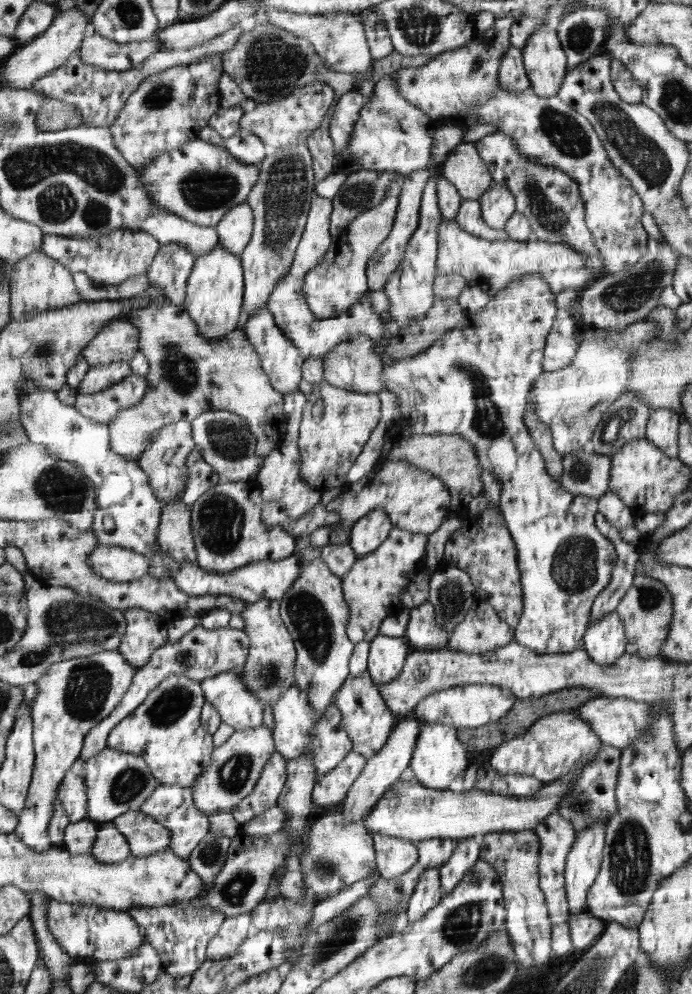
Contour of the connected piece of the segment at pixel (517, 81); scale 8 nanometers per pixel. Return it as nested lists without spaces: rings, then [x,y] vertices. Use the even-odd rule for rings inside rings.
[[[510,47],[501,58],[499,86],[506,92],[524,92],[532,88],[530,76],[523,64],[521,48]]]

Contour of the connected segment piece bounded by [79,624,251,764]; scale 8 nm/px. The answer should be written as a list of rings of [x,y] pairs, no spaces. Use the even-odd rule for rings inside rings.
[[[198,624],[194,629],[184,634],[179,641],[167,641],[144,666],[136,671],[135,678],[119,706],[88,732],[84,738],[79,764],[91,756],[96,756],[102,749],[106,748],[107,738],[112,728],[124,720],[126,716],[132,714],[164,679],[172,674],[182,674],[191,677],[192,680],[202,682],[204,679],[242,667],[250,655],[250,650],[251,641],[247,633],[229,626],[208,630]]]

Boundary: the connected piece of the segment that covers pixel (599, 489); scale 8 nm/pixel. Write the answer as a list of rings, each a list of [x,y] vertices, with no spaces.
[[[590,448],[563,457],[560,485],[575,496],[598,500],[610,490],[611,457]]]

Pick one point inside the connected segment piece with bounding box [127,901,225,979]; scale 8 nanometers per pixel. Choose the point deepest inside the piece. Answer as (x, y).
(180, 934)

